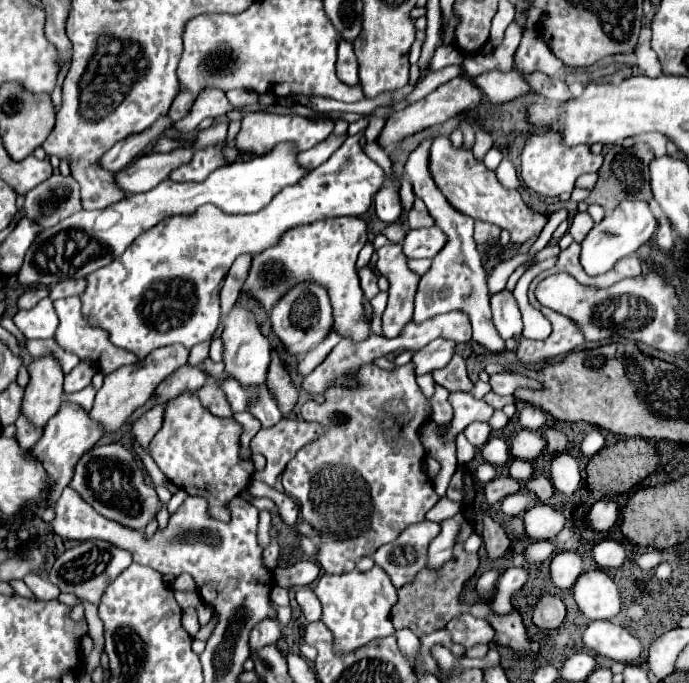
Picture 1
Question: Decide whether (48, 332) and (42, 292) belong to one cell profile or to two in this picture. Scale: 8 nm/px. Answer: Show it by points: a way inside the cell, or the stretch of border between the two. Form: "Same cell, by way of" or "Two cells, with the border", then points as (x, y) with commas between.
Two cells, with the border (20, 310), (32, 309), (33, 307), (35, 307), (35, 305), (37, 305), (37, 303), (39, 303), (39, 301), (42, 301), (43, 299), (49, 297)

